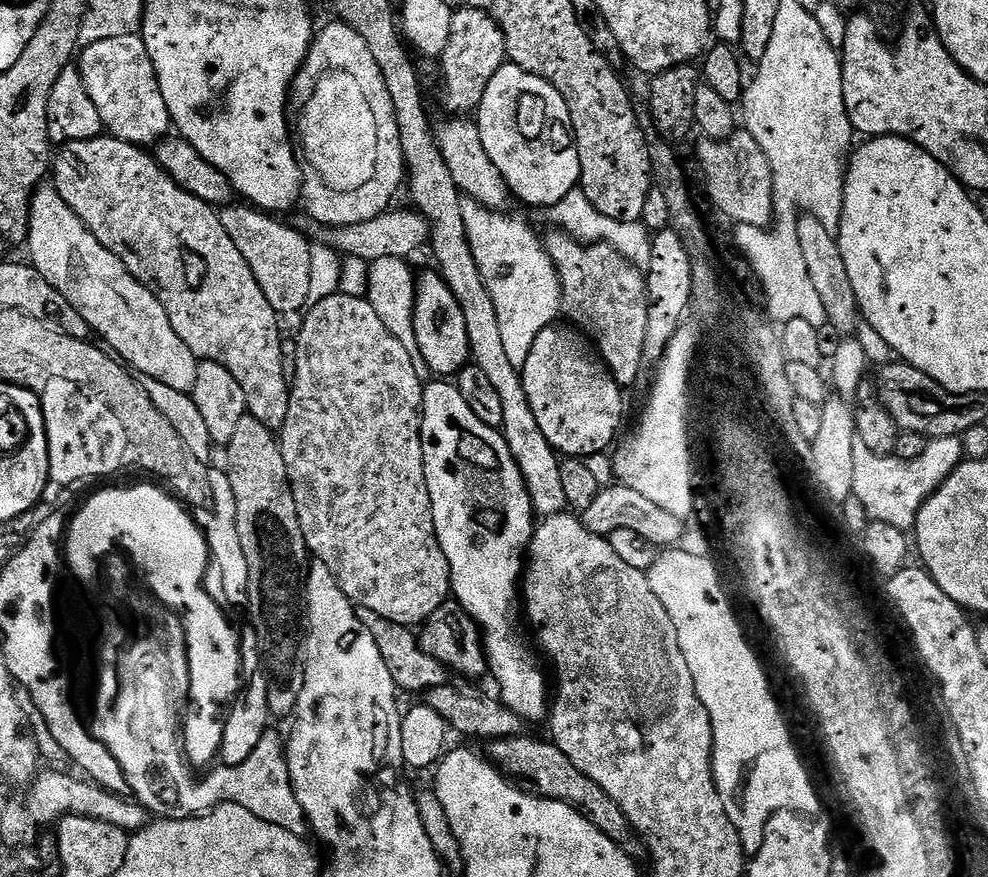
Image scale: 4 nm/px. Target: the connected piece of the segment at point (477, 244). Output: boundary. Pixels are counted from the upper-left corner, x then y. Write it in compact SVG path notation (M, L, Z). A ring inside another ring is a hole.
M464 200L470 250L474 254L474 262L478 262L482 282L500 319L502 346L506 346L510 363L522 370L526 366L526 358L530 358L534 338L557 323L561 315L560 279L541 237L536 237L522 221L508 215L507 211L496 212L493 208L485 208L476 200Z

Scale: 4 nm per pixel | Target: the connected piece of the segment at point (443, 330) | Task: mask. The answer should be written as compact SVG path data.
M439 271L419 273L416 280L416 301L412 307L412 329L418 342L418 350L424 359L425 369L436 378L452 378L469 363L472 347L466 334L466 318L462 318L462 306L450 290Z

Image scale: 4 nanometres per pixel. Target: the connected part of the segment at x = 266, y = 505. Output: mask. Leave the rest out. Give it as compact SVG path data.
M246 414L242 422L238 422L238 427L234 430L234 438L230 438L230 442L226 445L226 452L228 452L226 475L234 494L234 511L236 511L235 539L238 541L238 547L248 567L246 599L250 606L254 634L258 638L262 674L266 678L266 695L268 695L266 708L271 715L273 712L276 716L291 717L296 711L296 703L302 694L304 685L304 657L306 655L306 600L304 595L308 586L310 553L298 518L292 484L288 480L286 462L282 458L277 433L271 428L262 426L258 418Z

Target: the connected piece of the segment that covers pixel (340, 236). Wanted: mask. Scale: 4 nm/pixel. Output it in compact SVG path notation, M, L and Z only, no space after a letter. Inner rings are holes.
M389 210L380 216L369 220L363 220L357 224L347 224L341 228L333 228L331 225L319 224L313 216L301 214L293 215L290 223L293 228L303 232L305 236L313 241L321 242L341 257L354 260L366 260L369 262L400 262L404 256L412 256L420 247L427 245L430 240L430 227L428 219L421 216L415 210L409 212L395 212Z

